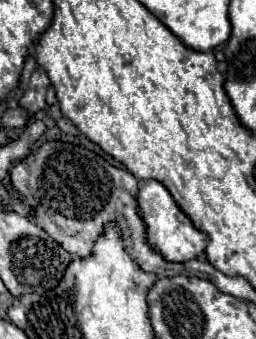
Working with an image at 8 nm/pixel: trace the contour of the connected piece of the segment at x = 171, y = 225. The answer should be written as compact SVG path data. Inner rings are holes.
M146 180L142 184L144 186L140 186L136 202L138 202L140 218L146 224L148 244L154 246L164 256L164 260L168 260L168 262L188 262L192 258L202 256L204 248L206 248L206 234L192 226L188 216L184 216L184 212L178 208L178 204L170 196L170 192L160 182Z

